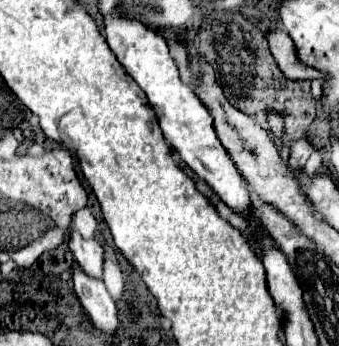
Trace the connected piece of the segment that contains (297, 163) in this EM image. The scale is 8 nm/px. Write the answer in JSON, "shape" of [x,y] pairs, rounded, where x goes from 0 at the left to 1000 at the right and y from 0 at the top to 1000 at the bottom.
{"shape":[[[876,405],[870,416],[858,416],[858,439],[853,439],[847,474],[853,474],[858,486],[888,491],[888,486],[900,480],[900,468],[912,462],[917,439],[923,439],[923,422],[912,416],[912,405]]]}

